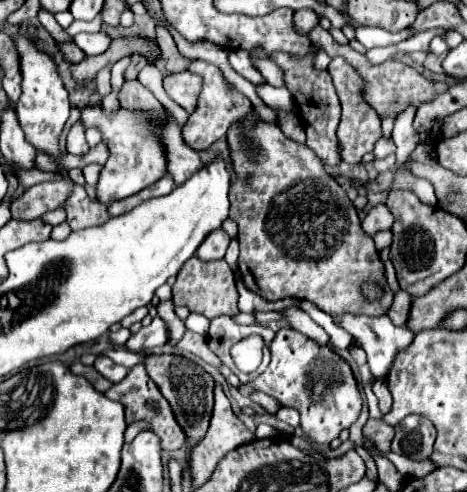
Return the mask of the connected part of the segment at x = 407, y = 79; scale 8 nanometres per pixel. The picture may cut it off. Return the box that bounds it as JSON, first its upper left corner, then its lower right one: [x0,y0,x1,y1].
[308,25,448,137]

